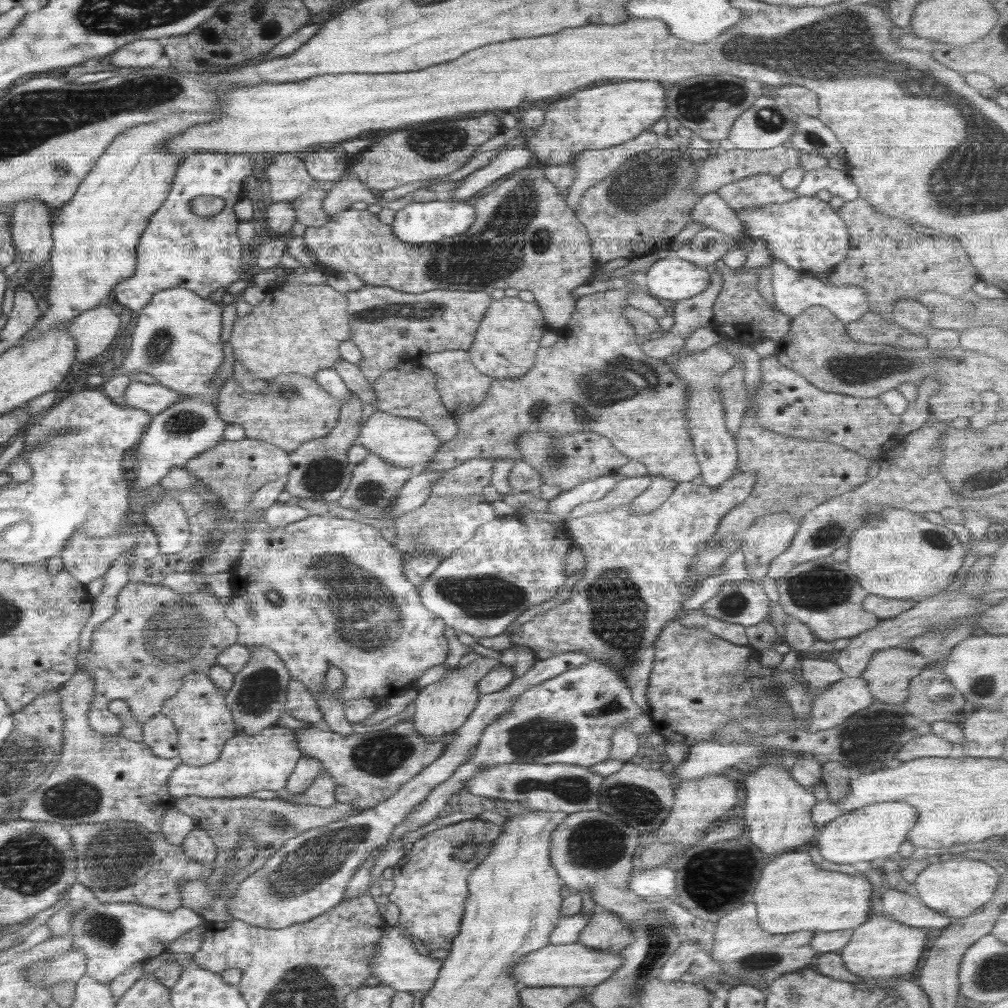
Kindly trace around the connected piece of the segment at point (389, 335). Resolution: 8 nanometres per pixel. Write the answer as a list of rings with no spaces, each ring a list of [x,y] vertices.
[[[365,284],[358,290],[343,294],[348,301],[351,342],[362,355],[359,369],[372,387],[380,376],[397,364],[446,350],[467,352],[472,347],[478,327],[492,302],[490,294],[481,290],[436,289],[412,294],[392,287]]]

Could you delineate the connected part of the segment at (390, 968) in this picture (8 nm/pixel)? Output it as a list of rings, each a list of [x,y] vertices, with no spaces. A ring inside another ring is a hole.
[[[386,925],[377,944],[377,951],[370,959],[371,973],[380,980],[380,984],[388,985],[395,991],[416,992],[417,990],[432,990],[435,980],[439,975],[443,960],[434,960],[430,956],[424,956],[414,947],[412,941],[400,926]]]

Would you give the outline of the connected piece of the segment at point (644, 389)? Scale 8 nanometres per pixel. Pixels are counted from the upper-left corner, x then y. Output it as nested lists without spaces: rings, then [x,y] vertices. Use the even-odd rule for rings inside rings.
[[[629,273],[623,278],[618,288],[606,292],[597,292],[591,295],[583,296],[576,301],[574,312],[571,314],[566,326],[558,330],[558,341],[549,348],[538,348],[536,362],[533,367],[526,373],[522,374],[518,378],[505,378],[504,380],[493,379],[491,382],[489,391],[487,392],[484,402],[477,406],[474,410],[465,412],[455,416],[455,423],[457,424],[457,432],[455,437],[448,442],[445,442],[436,451],[436,454],[425,464],[425,466],[418,467],[414,470],[416,472],[425,470],[433,470],[434,472],[441,472],[441,470],[450,470],[459,464],[462,464],[465,460],[471,458],[490,459],[492,457],[498,457],[499,459],[512,459],[514,462],[521,460],[521,452],[515,445],[515,440],[526,433],[531,432],[547,432],[551,437],[559,437],[570,433],[579,432],[596,432],[605,436],[610,442],[624,455],[626,455],[630,461],[635,460],[641,462],[648,471],[648,475],[660,474],[662,477],[672,478],[674,482],[691,482],[695,478],[701,475],[701,468],[698,464],[698,459],[694,454],[693,442],[690,433],[687,429],[687,423],[685,422],[685,404],[689,397],[689,386],[687,382],[678,376],[673,374],[672,358],[662,359],[654,358],[648,354],[642,352],[641,342],[639,342],[636,330],[633,329],[631,323],[621,313],[622,309],[628,305],[627,296],[635,291],[638,287],[636,284],[637,276],[646,276],[641,273]]]

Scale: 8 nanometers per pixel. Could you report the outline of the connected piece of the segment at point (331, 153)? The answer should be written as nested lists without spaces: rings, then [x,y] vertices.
[[[327,149],[302,154],[302,158],[310,176],[319,181],[335,181],[348,166],[344,155],[339,149]]]

